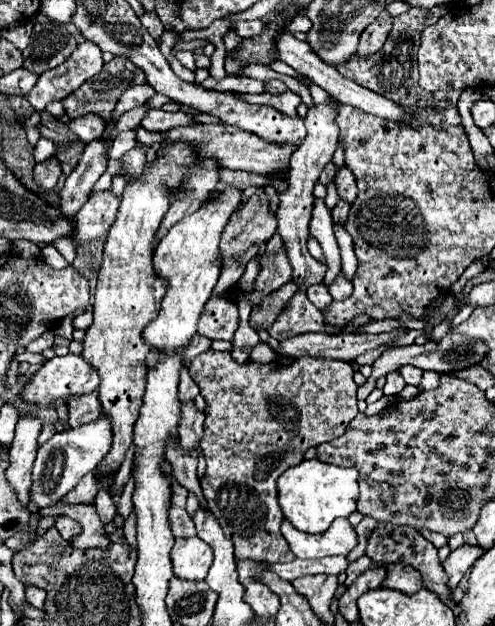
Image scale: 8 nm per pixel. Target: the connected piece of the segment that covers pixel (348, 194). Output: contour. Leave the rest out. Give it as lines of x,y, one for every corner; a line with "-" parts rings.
343,166
337,174
337,190
343,200
353,204
353,200
357,196
357,182
355,182
355,174
351,174
351,170
347,170
347,166

